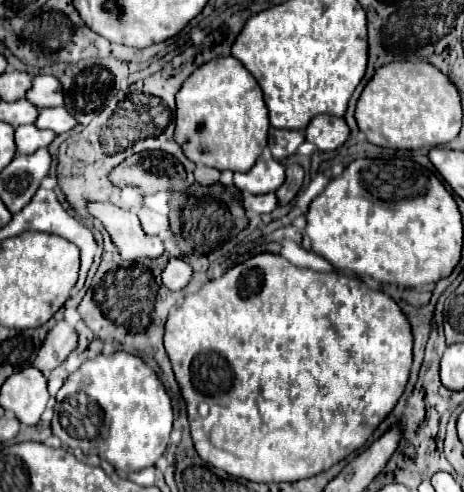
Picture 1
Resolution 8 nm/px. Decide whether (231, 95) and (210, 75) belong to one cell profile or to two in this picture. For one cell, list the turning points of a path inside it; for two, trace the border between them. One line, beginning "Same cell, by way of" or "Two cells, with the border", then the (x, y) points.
Same cell, by way of (219, 89)

